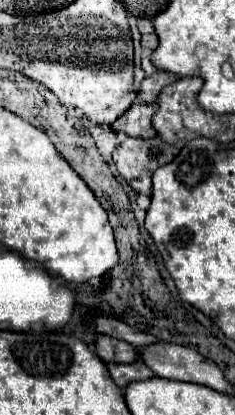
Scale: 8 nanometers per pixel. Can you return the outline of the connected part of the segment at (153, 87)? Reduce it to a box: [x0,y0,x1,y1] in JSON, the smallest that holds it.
[140,71,180,103]

